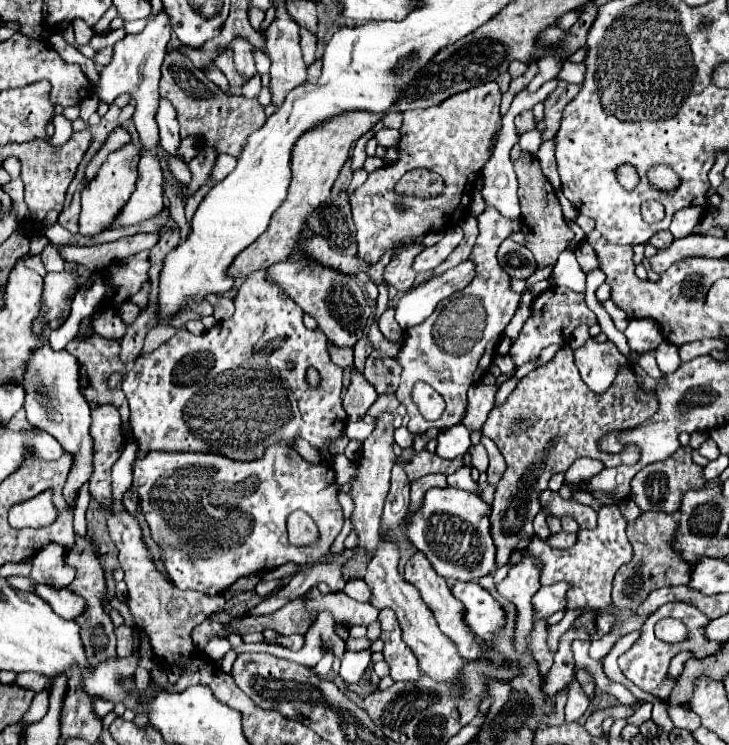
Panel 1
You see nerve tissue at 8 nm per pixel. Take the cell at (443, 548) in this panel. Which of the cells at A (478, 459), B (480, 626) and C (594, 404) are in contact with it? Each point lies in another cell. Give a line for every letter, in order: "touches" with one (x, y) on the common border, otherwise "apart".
A: apart
B: touches (463, 581)
C: touches (492, 537)

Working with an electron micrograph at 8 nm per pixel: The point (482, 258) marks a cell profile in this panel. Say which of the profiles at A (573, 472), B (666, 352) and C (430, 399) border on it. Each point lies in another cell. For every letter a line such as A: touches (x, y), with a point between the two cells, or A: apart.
A: apart
B: apart
C: touches (436, 392)

